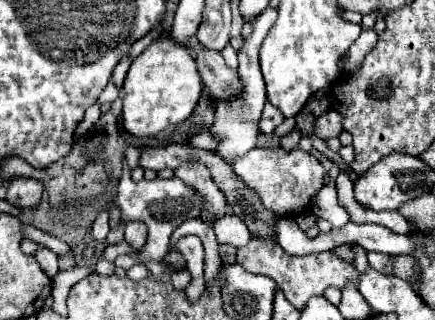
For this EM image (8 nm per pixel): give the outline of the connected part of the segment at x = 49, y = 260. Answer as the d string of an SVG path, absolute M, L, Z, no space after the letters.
M38 245L38 249L34 251L34 259L38 261L38 265L42 267L42 271L52 279L58 273L58 255L50 249L46 249L44 245Z

